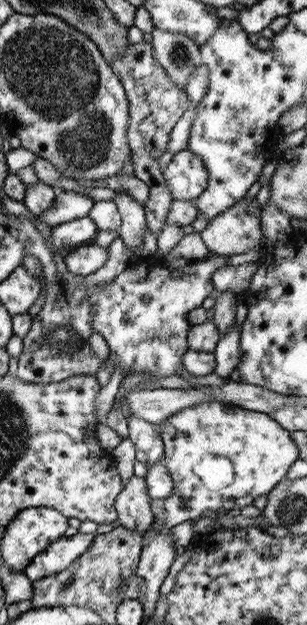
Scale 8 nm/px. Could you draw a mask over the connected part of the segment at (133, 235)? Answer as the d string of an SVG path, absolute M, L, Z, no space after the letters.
M114 191L113 202L120 215L120 228L118 234L120 240L132 252L137 252L142 237L144 236L145 218L144 209L124 191Z

